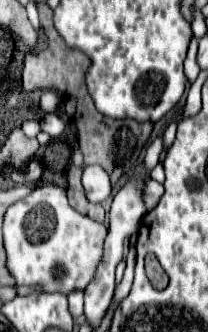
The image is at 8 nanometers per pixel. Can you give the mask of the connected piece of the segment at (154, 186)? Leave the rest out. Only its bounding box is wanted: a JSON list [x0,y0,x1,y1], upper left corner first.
[142,179,163,211]

